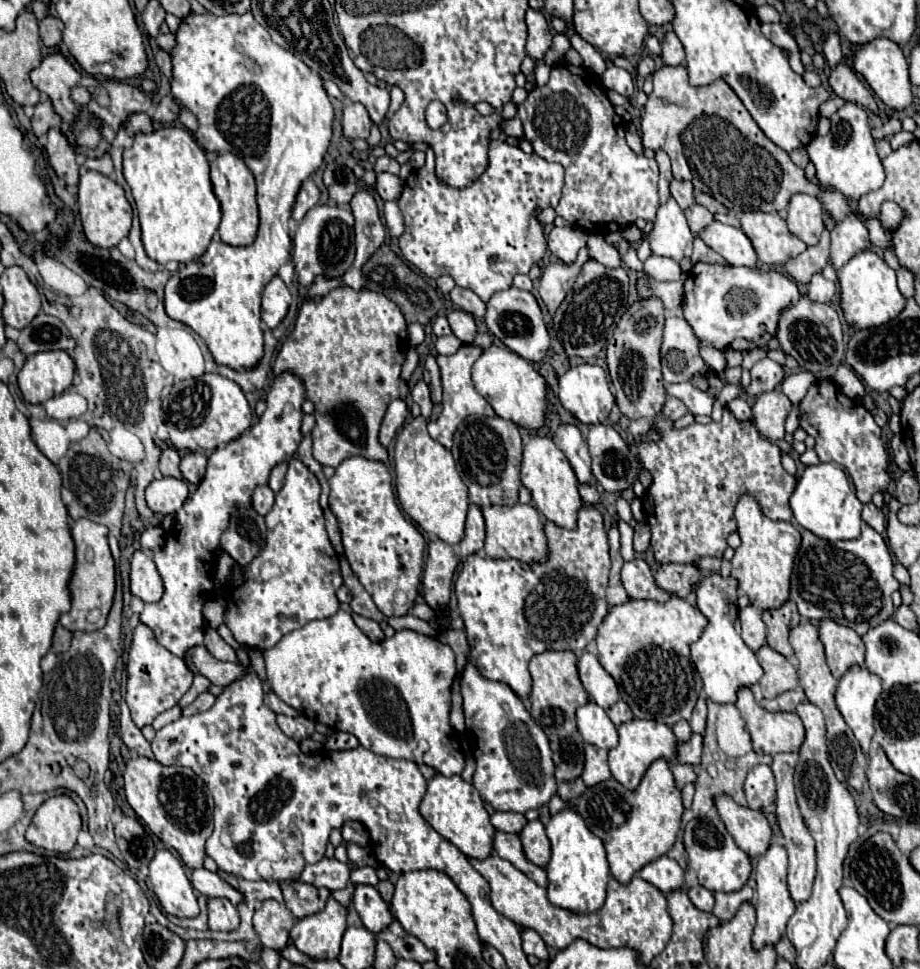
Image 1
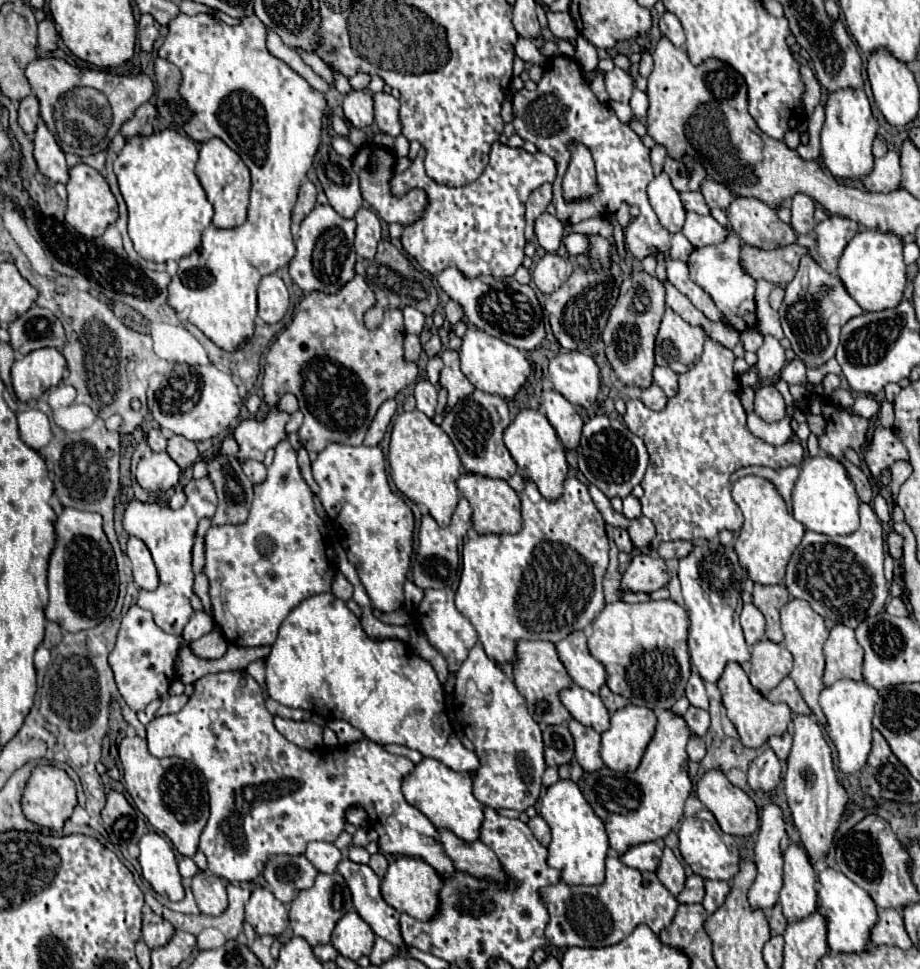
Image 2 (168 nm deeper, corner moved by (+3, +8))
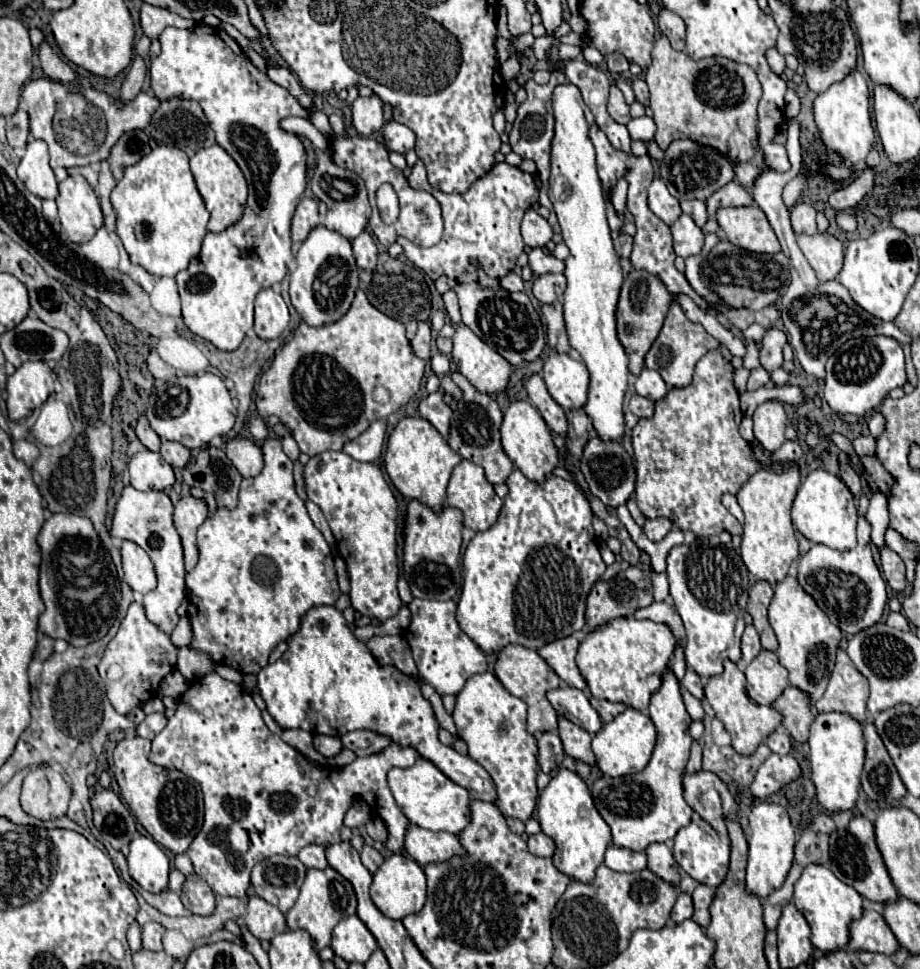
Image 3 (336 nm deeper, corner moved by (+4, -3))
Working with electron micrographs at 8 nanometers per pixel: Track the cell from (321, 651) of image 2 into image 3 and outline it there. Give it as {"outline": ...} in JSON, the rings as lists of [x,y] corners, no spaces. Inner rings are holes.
{"outline":[[[331,605],[311,607],[303,615],[299,631],[287,639],[287,651],[283,653],[283,657],[259,671],[259,691],[267,703],[267,711],[283,729],[301,727],[311,733],[325,733],[325,735],[341,735],[355,729],[369,729],[377,735],[389,737],[391,743],[397,743],[401,747],[413,747],[419,753],[419,757],[429,759],[451,781],[465,787],[473,799],[491,801],[491,803],[495,801],[495,783],[489,777],[489,773],[479,763],[475,763],[469,755],[461,755],[453,747],[447,747],[439,741],[437,735],[439,723],[431,703],[421,693],[419,681],[415,677],[401,673],[393,665],[379,665],[369,653],[367,645],[361,643],[347,627],[341,611],[337,611]],[[479,779],[483,779],[487,787],[485,791],[473,789],[473,785],[477,785]]]}

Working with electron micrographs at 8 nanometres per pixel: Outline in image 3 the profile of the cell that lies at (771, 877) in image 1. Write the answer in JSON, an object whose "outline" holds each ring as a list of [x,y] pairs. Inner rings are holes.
{"outline":[[[759,803],[749,815],[751,841],[749,841],[749,863],[747,863],[747,893],[765,901],[773,891],[777,891],[791,869],[793,863],[793,843],[795,829],[789,821],[787,809],[777,803]]]}

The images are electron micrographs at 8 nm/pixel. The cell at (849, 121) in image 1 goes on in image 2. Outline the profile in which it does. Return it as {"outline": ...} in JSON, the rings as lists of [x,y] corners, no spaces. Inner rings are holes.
{"outline":[[[838,88],[826,96],[826,120],[822,126],[822,158],[826,168],[836,178],[860,180],[874,166],[872,142],[878,132],[878,124],[872,116],[870,102],[862,88]]]}

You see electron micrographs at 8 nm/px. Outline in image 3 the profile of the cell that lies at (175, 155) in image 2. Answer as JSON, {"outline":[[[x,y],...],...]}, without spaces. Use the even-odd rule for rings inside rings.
{"outline":[[[169,145],[155,147],[139,163],[125,169],[123,177],[117,181],[111,193],[111,203],[117,213],[117,233],[133,265],[141,265],[157,277],[175,277],[179,271],[187,269],[193,257],[199,255],[201,241],[207,233],[209,211],[205,209],[205,203],[195,187],[193,175],[189,171],[189,157],[185,151]]]}

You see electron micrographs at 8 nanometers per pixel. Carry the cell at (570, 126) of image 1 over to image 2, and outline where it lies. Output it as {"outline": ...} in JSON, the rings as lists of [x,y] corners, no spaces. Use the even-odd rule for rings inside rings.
{"outline":[[[556,56],[550,58],[544,66],[544,76],[538,82],[536,90],[518,90],[512,100],[514,108],[514,128],[516,134],[522,140],[530,140],[536,144],[536,148],[544,154],[548,154],[558,168],[558,176],[554,180],[554,196],[552,204],[556,208],[556,218],[562,224],[578,224],[586,218],[608,218],[618,210],[622,202],[628,202],[630,206],[638,206],[640,214],[632,219],[631,223],[625,228],[625,244],[627,251],[636,260],[644,260],[646,256],[662,254],[668,270],[668,282],[674,284],[688,300],[712,322],[722,322],[726,324],[726,318],[722,312],[716,308],[714,300],[698,288],[688,276],[688,266],[686,262],[672,260],[670,258],[670,238],[672,234],[658,224],[658,216],[652,210],[646,194],[646,186],[654,178],[652,166],[650,166],[650,150],[644,146],[642,138],[636,136],[636,132],[618,120],[614,110],[608,104],[598,102],[598,98],[590,92],[590,86],[584,78],[584,72],[580,64],[574,58],[566,56]],[[568,142],[582,142],[590,148],[594,162],[596,162],[596,172],[598,172],[598,188],[600,192],[592,196],[590,200],[580,200],[580,202],[564,202],[562,198],[562,178],[566,172],[566,166],[570,162],[570,150]]]}

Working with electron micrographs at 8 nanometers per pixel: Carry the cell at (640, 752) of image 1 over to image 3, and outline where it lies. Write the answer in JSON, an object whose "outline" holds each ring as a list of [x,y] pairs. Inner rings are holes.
{"outline":[[[627,707],[611,723],[603,725],[603,729],[593,737],[593,753],[597,757],[597,767],[603,771],[603,775],[609,775],[609,777],[639,773],[647,765],[653,753],[653,747],[655,747],[653,721],[645,713],[631,707]]]}

